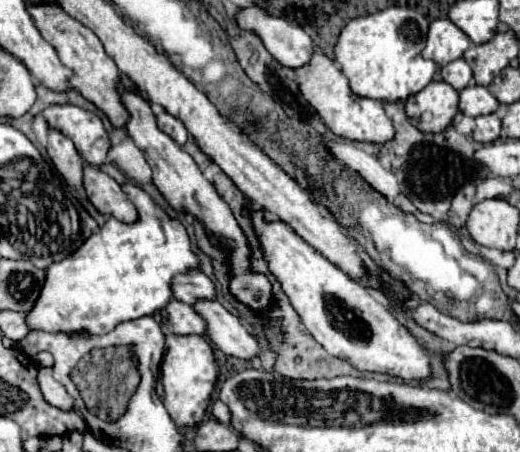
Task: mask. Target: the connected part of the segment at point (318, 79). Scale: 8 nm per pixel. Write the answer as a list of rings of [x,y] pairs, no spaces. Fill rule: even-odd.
[[[314,50],[314,56],[310,56],[310,64],[306,68],[294,68],[294,74],[298,78],[298,86],[302,96],[316,108],[324,124],[338,136],[348,140],[360,140],[360,142],[388,142],[394,138],[394,126],[390,118],[386,116],[382,102],[372,98],[360,98],[354,96],[346,76],[336,68],[336,64],[322,54],[320,50]]]

